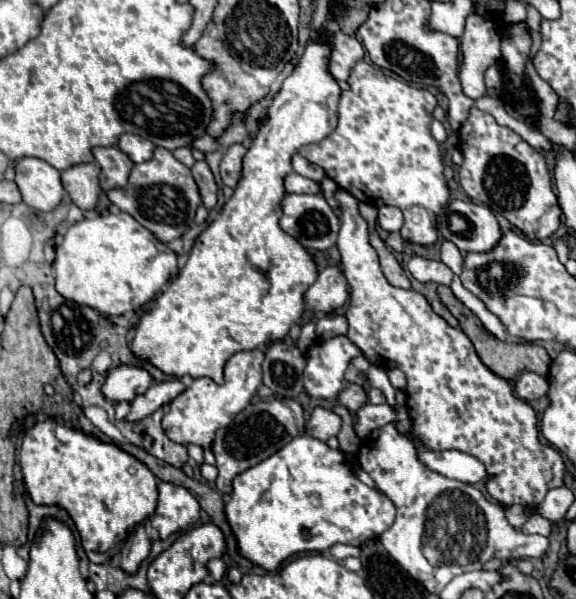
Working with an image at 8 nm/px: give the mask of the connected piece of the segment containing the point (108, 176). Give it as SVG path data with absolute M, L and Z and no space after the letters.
M102 146L92 148L96 162L100 164L100 186L104 192L124 188L128 182L128 174L134 162L116 146Z

